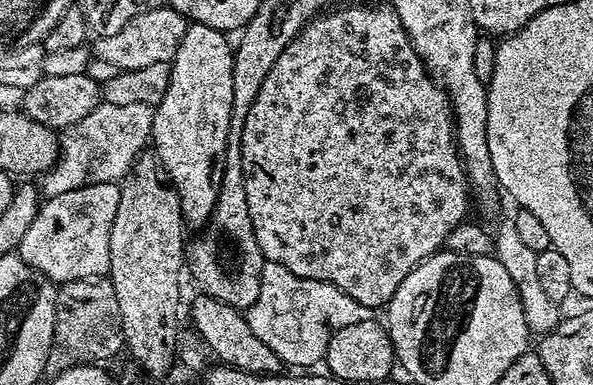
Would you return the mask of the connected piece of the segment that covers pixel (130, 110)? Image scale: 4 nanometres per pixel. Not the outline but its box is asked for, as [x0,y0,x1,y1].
[40,103,155,197]

